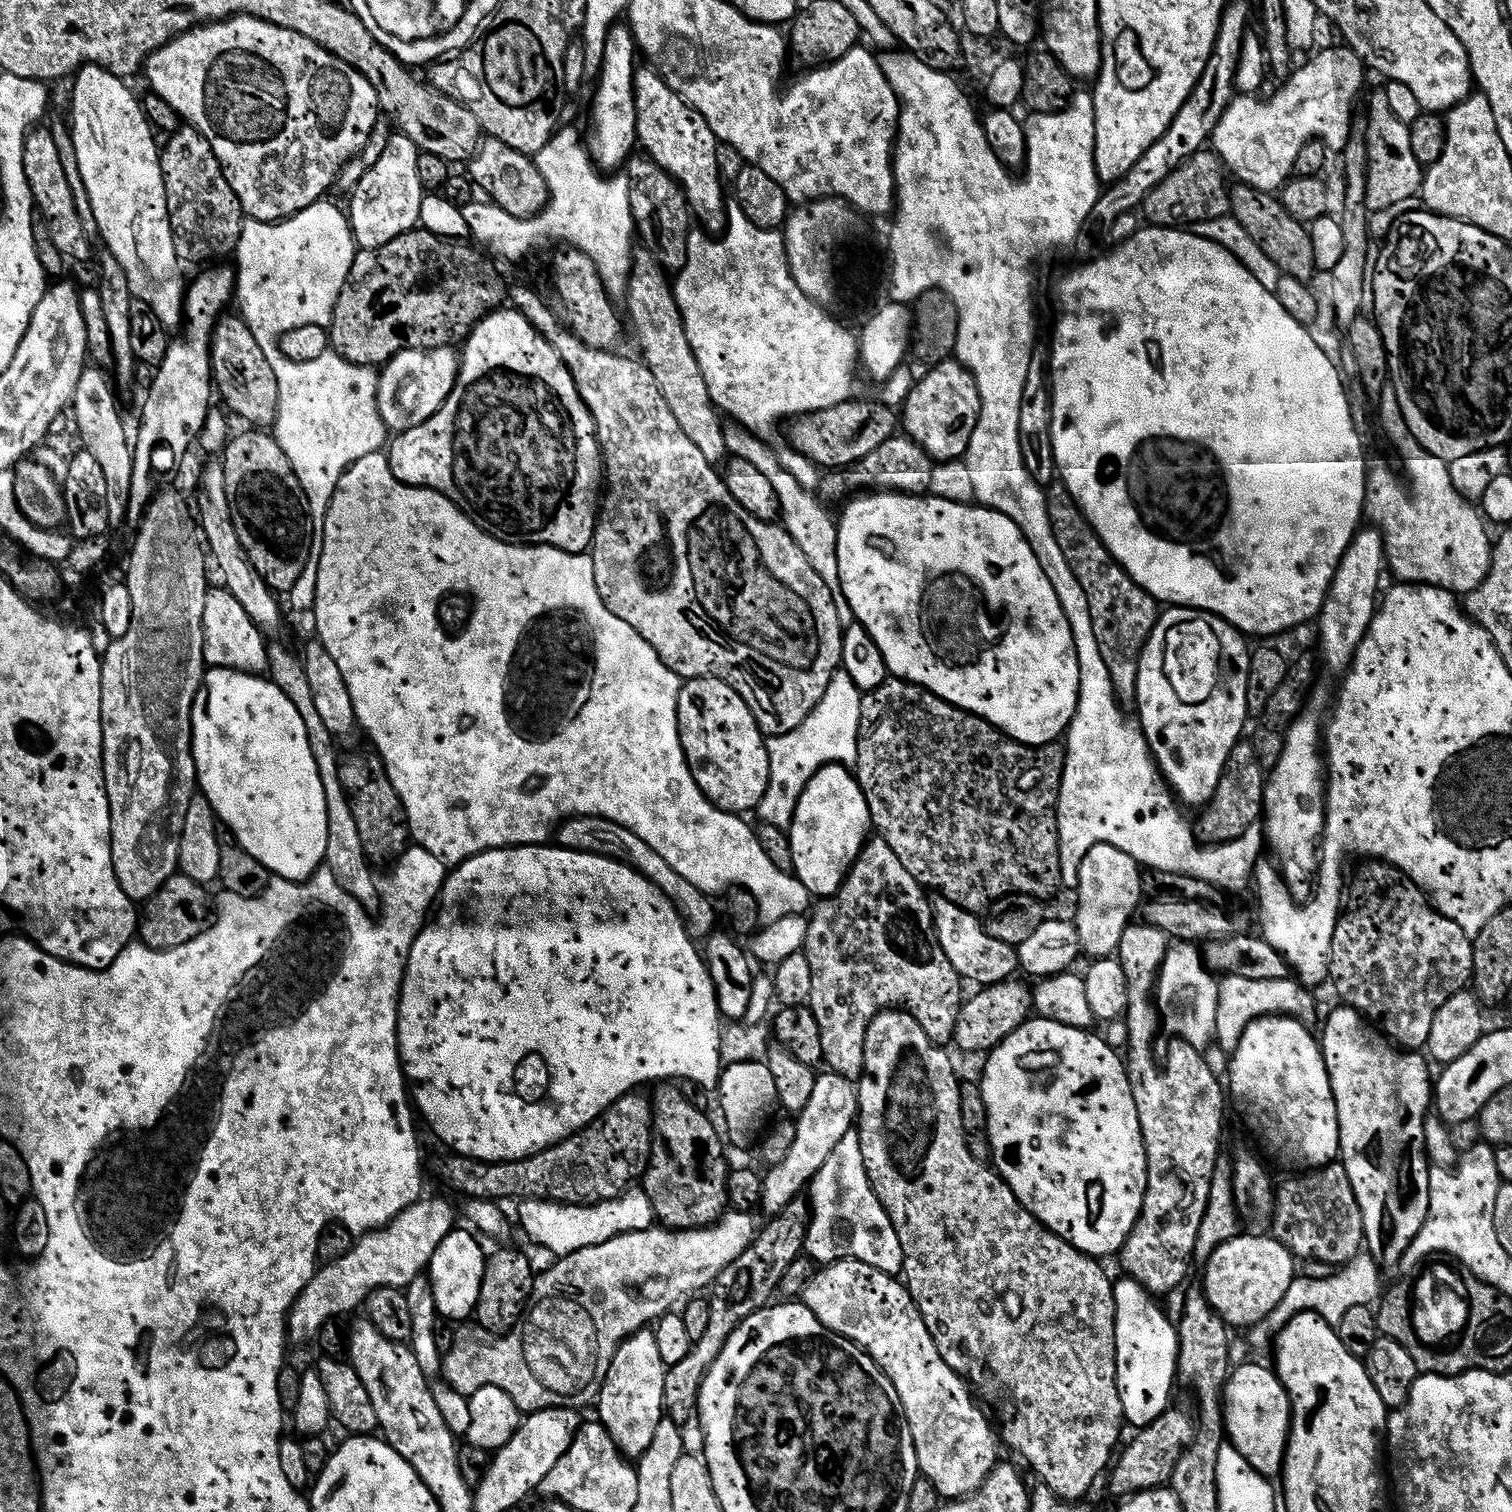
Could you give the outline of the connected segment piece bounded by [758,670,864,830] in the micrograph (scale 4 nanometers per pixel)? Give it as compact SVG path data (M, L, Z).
M843 670L836 672L826 690L826 694L822 694L822 702L818 702L818 706L814 706L810 718L806 718L806 722L802 722L802 726L790 730L790 734L774 736L767 741L768 789L758 809L758 815L761 816L759 819L763 823L778 826L785 830L791 829L798 802L802 798L806 786L814 778L814 774L821 772L828 764L856 765L858 762L858 738L860 737L863 701L864 696L860 688L854 686L854 680L850 678L850 674L846 674Z

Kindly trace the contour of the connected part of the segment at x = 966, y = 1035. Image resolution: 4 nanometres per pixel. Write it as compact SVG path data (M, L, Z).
M1013 978L1005 980L1002 984L981 987L977 996L969 995L965 999L958 1014L955 1047L960 1047L964 1052L987 1054L998 1047L1007 1036L1014 1034L1014 1030L1028 1023L1034 1012L1033 989L1019 984L1018 981L1019 979Z

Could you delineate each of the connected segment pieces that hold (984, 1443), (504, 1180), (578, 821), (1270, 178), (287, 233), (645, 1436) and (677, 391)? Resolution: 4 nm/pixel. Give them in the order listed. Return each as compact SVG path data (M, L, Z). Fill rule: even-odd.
M838 1260L835 1264L821 1267L819 1271L820 1273L805 1286L802 1303L816 1315L818 1322L822 1322L822 1326L826 1326L831 1332L836 1332L838 1335L846 1337L850 1342L854 1342L860 1348L864 1349L873 1362L887 1374L890 1382L894 1382L894 1390L898 1390L898 1398L904 1407L904 1417L908 1419L910 1434L914 1438L914 1450L918 1458L920 1475L926 1477L930 1482L934 1482L938 1494L948 1502L963 1500L964 1497L971 1496L974 1492L979 1492L980 1488L986 1482L986 1478L994 1471L998 1463L998 1457L996 1457L996 1444L998 1448L997 1433L996 1436L992 1433L992 1428L988 1425L988 1420L984 1417L983 1410L972 1401L972 1396L968 1393L967 1386L964 1385L965 1377L950 1366L946 1366L946 1362L942 1358L942 1354L938 1350L938 1346L934 1342L934 1338L930 1334L930 1330L926 1326L926 1322L922 1318L922 1314L918 1310L918 1306L914 1302L912 1295L908 1292L907 1287L897 1277L888 1276L882 1270L878 1270L874 1266L866 1266L866 1262L858 1262L857 1260Z
M644 1094L624 1096L569 1140L525 1160L491 1164L448 1154L440 1164L440 1180L473 1200L550 1200L583 1205L617 1200L643 1177L652 1157L652 1105L647 1095L640 1095Z
M574 816L572 819L564 821L556 829L554 840L559 847L566 850L605 856L611 860L622 862L633 868L638 874L645 876L650 882L654 882L654 886L658 886L658 890L662 890L662 894L666 894L666 898L670 898L672 905L678 909L693 940L707 941L708 937L717 931L716 908L712 905L715 903L705 893L690 886L690 882L686 882L686 878L682 878L682 874L678 874L678 870L673 870L663 860L662 854L653 850L647 840L638 838L638 834L626 830L626 826L622 826L618 822L610 822L601 816Z
M1328 48L1313 60L1297 67L1272 100L1260 101L1255 95L1237 95L1217 120L1210 137L1211 151L1220 157L1225 169L1239 183L1263 192L1283 189L1293 175L1298 150L1311 140L1320 140L1333 153L1343 153L1352 133L1352 103L1364 88L1366 65L1351 48Z
M322 199L298 215L291 216L289 220L274 224L245 219L234 253L234 300L237 305L240 303L239 315L252 328L254 338L262 346L262 354L266 354L266 362L270 362L270 370L274 370L274 378L278 380L278 412L274 435L298 478L300 489L304 492L306 511L311 523L316 526L323 525L338 482L348 473L348 469L366 458L366 454L381 451L390 440L390 433L382 422L376 401L380 377L371 367L352 364L335 354L318 358L318 362L290 362L279 346L281 336L290 330L298 330L298 326L328 328L331 325L338 294L342 294L342 286L346 286L346 278L356 257L358 245L356 237L352 235L349 217L345 213L343 216L334 205L328 203L327 199Z
M655 1331L635 1332L614 1354L614 1362L600 1386L598 1420L625 1457L638 1458L650 1450L650 1442L654 1440L660 1421L665 1419L664 1387L667 1373L662 1353L658 1351Z
M640 250L635 253L626 303L632 328L636 331L636 340L640 343L639 355L650 374L654 374L654 382L658 390L662 390L666 406L674 410L674 418L678 418L682 434L686 434L686 438L698 446L706 462L713 466L719 465L729 455L724 437L725 427L720 424L722 418L710 398L706 378L702 378L698 358L694 358L694 350L690 350L690 338L686 338L686 326L678 310L673 281L649 252Z

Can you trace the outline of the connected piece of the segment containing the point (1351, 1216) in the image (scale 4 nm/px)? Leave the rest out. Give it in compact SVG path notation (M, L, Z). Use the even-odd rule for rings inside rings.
M1333 1162L1326 1168L1293 1176L1296 1176L1293 1180L1275 1189L1276 1203L1270 1218L1271 1235L1281 1240L1301 1261L1348 1265L1366 1244L1362 1210L1358 1206L1354 1186L1350 1186L1350 1174L1346 1174L1343 1163Z

